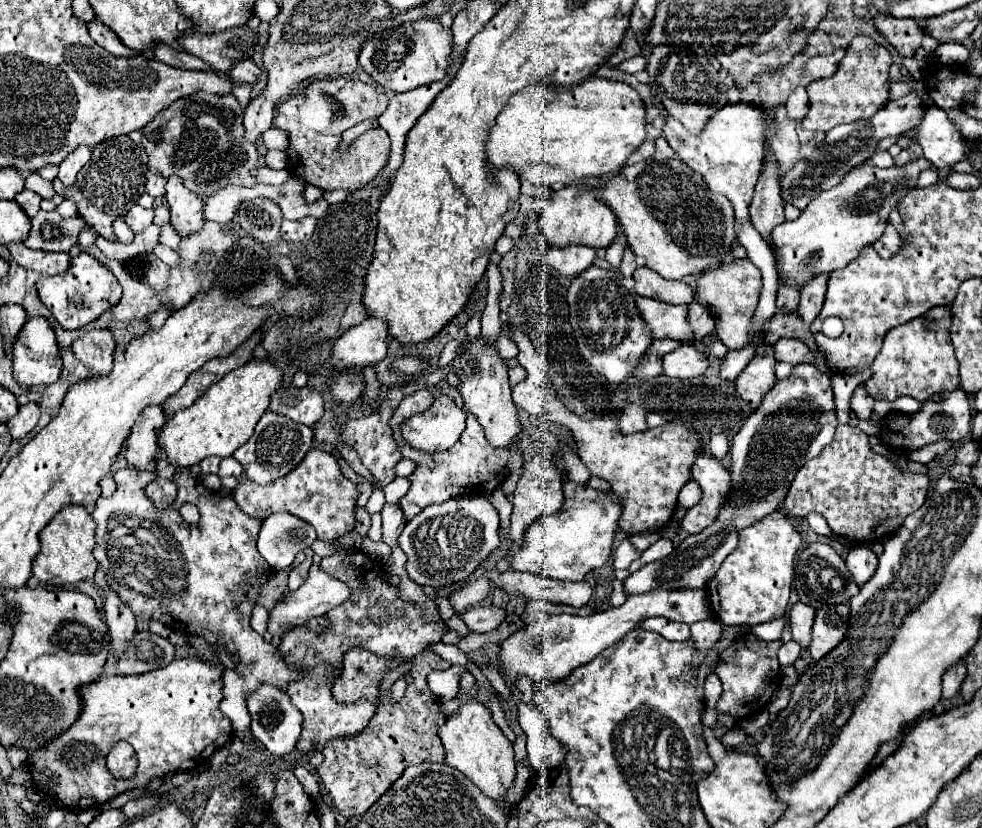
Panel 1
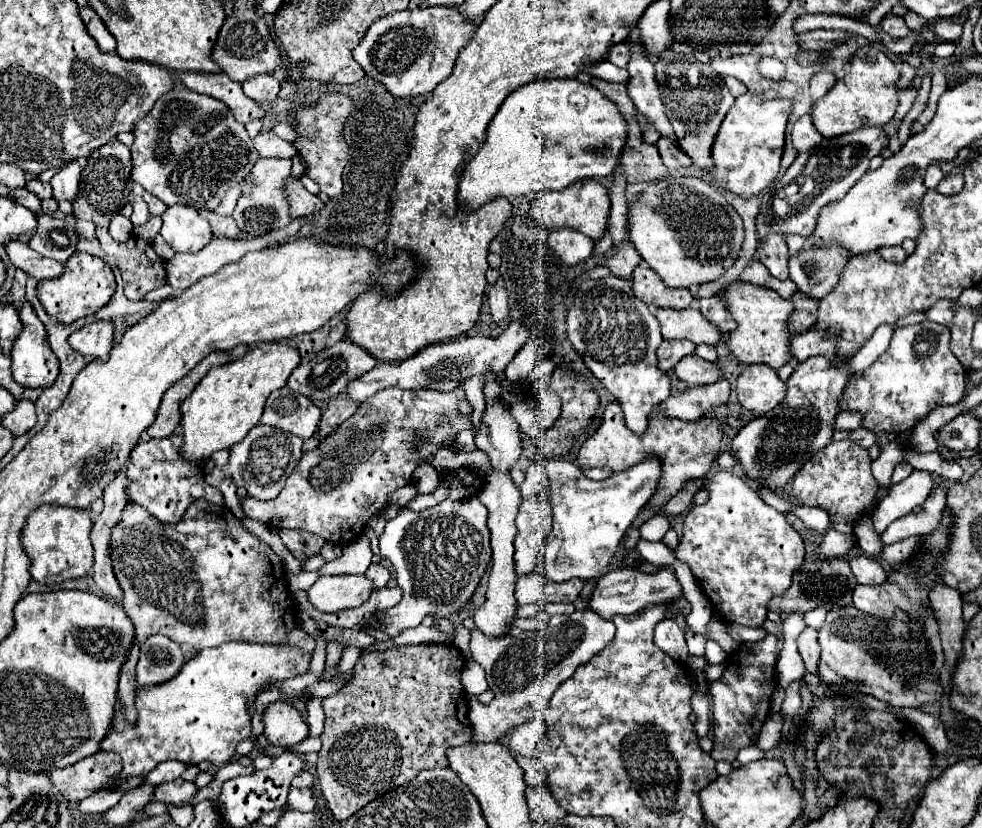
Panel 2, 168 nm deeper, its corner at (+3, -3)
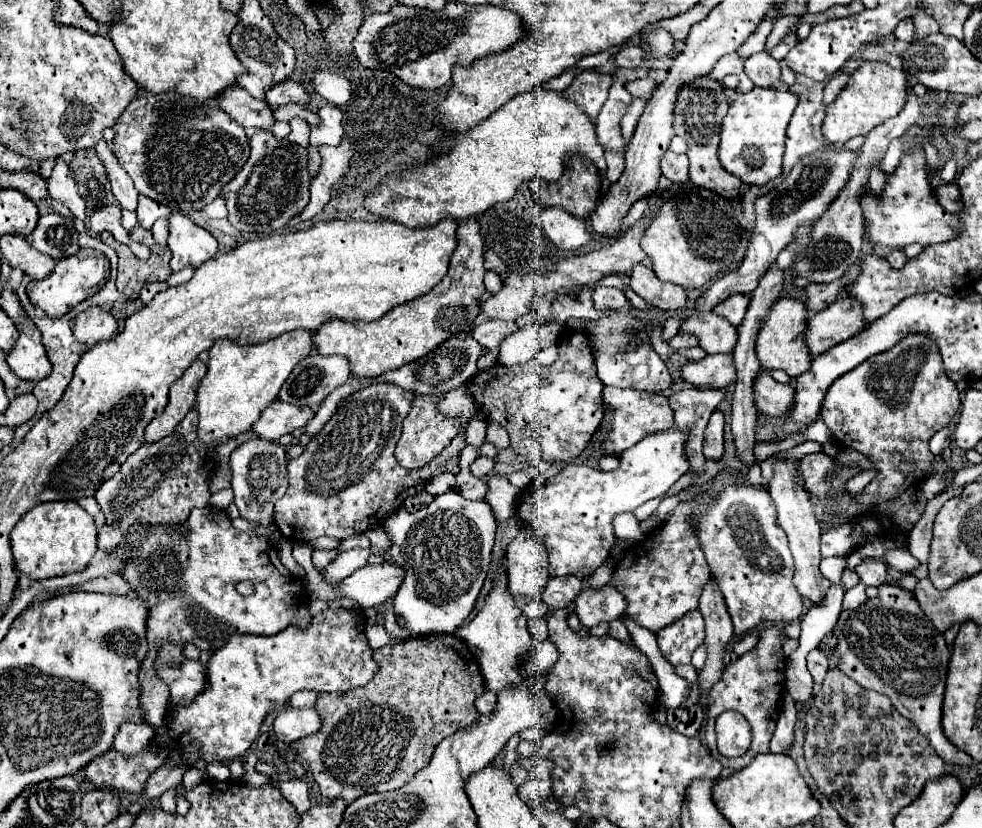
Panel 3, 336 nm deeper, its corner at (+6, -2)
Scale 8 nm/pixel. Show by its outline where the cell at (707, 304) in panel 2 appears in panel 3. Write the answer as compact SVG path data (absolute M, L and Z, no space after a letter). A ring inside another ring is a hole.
M733 294L725 302L719 302L713 308L713 312L727 318L733 326L739 326L745 316L745 310L749 306L749 300L751 300L751 294Z

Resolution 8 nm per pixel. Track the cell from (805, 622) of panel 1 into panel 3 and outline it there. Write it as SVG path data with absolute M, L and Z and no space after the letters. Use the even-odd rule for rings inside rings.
M813 648L807 654L807 668L809 668L809 672L811 672L815 682L823 682L825 674L829 670L829 662L827 662L825 652L821 652L821 648Z

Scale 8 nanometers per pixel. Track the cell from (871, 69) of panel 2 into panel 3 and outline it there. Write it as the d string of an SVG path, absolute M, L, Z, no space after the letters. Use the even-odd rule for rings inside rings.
M865 60L851 76L845 88L839 92L839 96L829 104L821 132L827 142L831 144L845 144L847 140L855 136L865 136L869 130L879 126L891 116L897 116L905 104L907 92L907 74L903 70L897 70L889 66L887 62L869 62Z

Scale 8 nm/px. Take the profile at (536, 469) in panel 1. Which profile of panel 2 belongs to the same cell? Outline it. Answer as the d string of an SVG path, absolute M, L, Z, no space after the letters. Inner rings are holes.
M536 495L520 503L516 517L518 535L514 539L514 561L518 575L538 573L542 563L542 547L552 529L552 511L548 507L546 495Z

